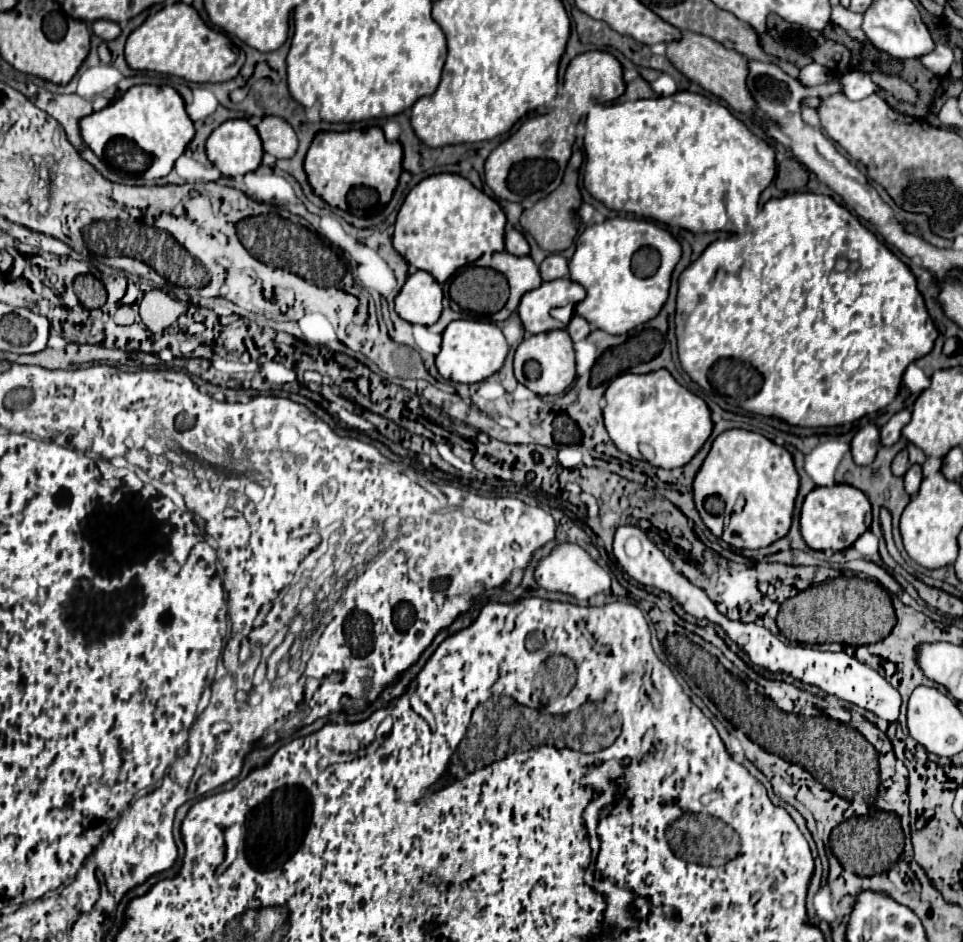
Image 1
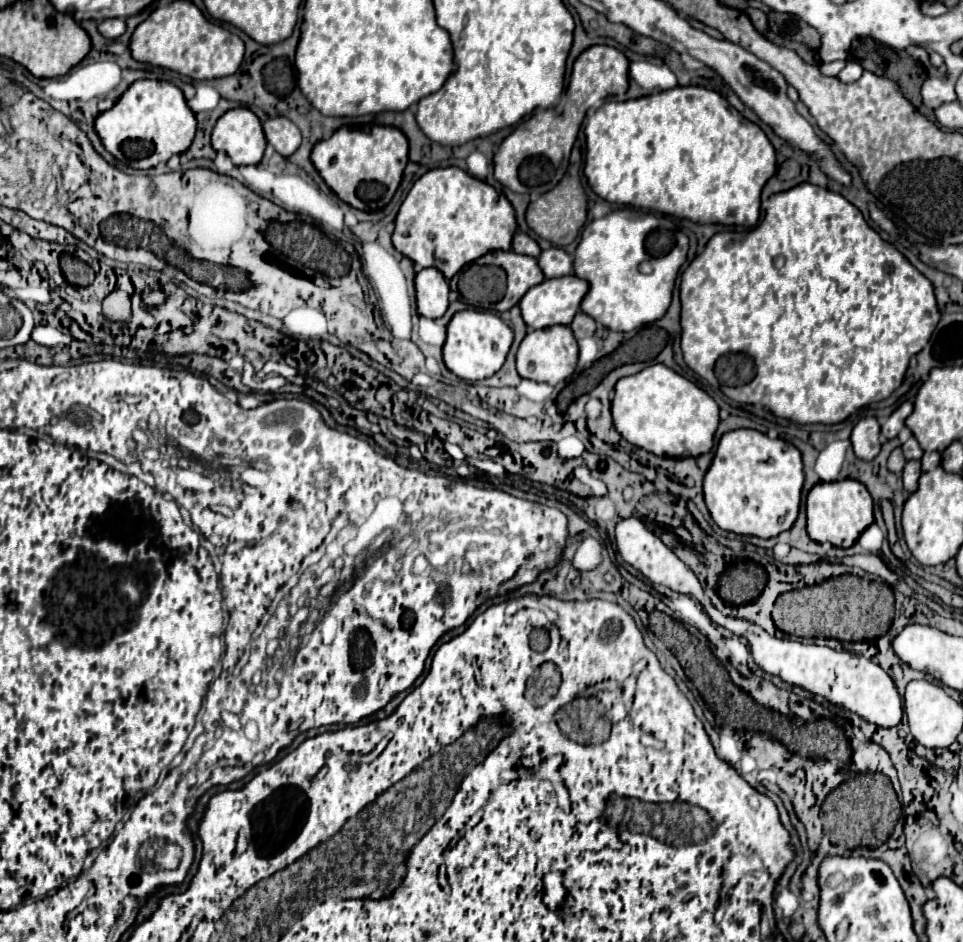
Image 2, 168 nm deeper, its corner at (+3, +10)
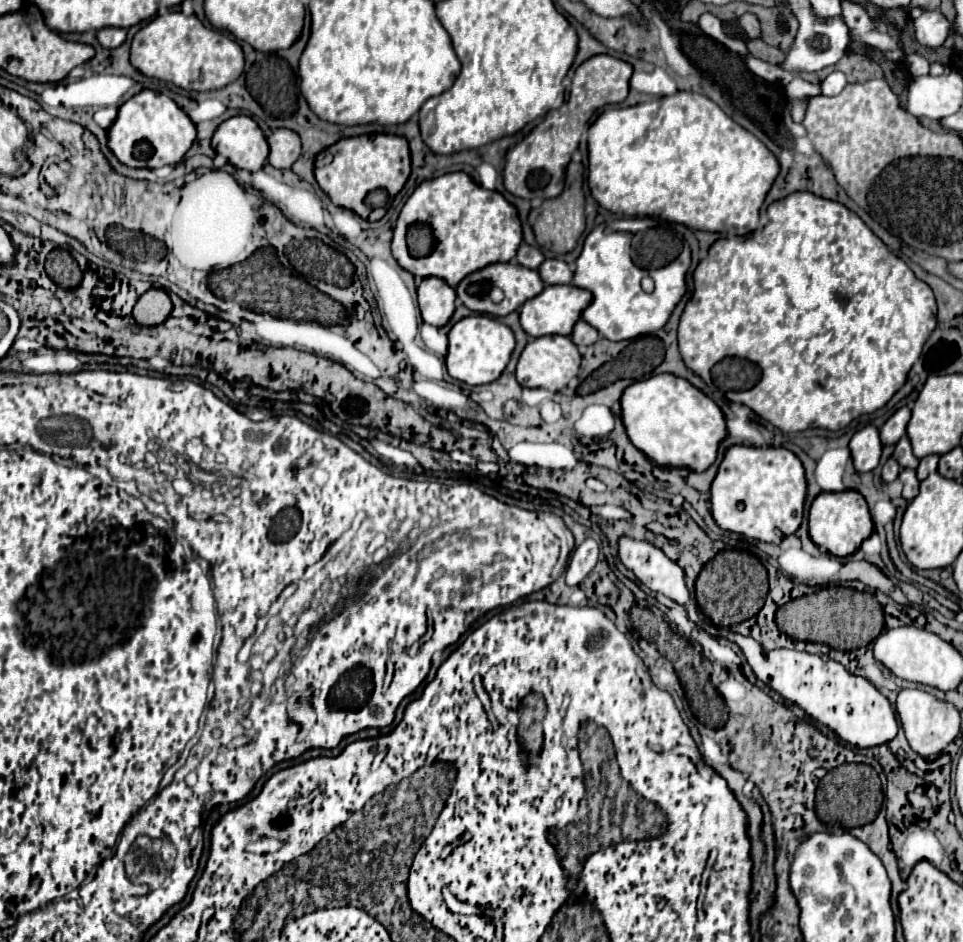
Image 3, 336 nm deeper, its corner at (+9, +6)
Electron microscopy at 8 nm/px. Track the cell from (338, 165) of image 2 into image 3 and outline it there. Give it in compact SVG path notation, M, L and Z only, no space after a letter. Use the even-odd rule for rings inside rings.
M362 134L362 136L342 138L338 140L338 144L332 144L326 152L330 152L332 162L324 166L316 166L314 170L320 188L330 196L330 200L336 206L348 208L362 218L370 216L370 210L364 204L364 196L370 190L384 188L388 196L394 198L410 176L410 150L408 150L408 140L404 136Z

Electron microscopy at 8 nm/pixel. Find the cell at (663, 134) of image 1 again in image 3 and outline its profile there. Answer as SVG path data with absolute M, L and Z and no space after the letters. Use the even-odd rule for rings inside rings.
M676 92L672 96L656 98L644 104L628 106L628 108L608 108L604 110L588 128L588 188L592 198L606 210L614 214L624 214L624 216L660 216L670 222L684 224L688 228L696 230L708 230L708 232L720 232L720 234L732 234L732 232L754 232L758 228L758 218L760 218L760 206L772 186L772 182L778 176L778 160L774 154L746 128L736 124L716 102L712 102L704 94L696 92Z

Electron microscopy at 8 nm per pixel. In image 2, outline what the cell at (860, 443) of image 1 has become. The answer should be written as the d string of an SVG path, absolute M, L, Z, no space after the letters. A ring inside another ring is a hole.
M876 418L860 420L852 430L852 448L860 460L874 460L880 452L880 424Z

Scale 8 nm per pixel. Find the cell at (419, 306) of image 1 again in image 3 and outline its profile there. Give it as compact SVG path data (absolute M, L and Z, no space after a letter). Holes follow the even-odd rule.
M424 278L418 286L418 304L422 320L432 326L444 326L454 314L456 292L440 278Z

